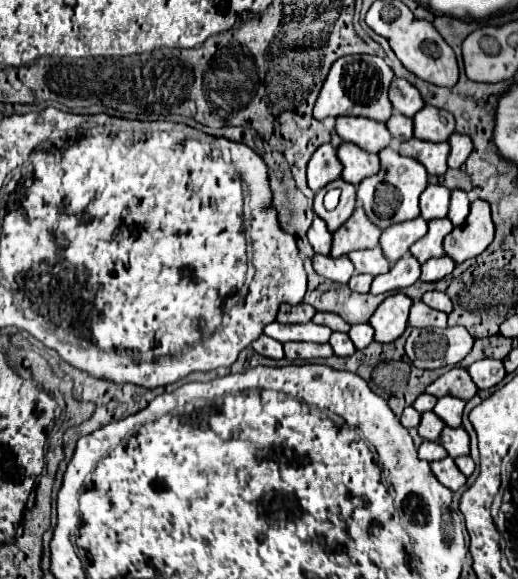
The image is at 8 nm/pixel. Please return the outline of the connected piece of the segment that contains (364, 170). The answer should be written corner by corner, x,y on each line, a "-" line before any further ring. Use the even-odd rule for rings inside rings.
343,142
337,150
337,156
345,166
343,180
353,186
359,186
359,182
365,176
369,178
369,176
377,174
377,170
381,170
381,162
379,162
377,154
369,154
351,142

